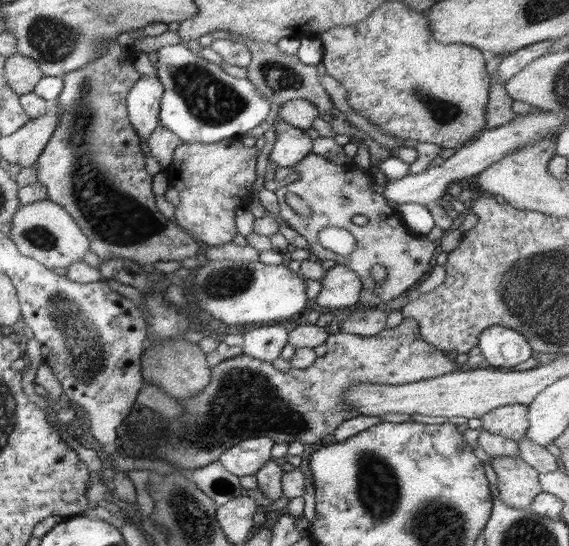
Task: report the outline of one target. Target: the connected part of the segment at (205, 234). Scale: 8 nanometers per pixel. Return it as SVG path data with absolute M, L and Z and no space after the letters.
M221 139L217 143L180 143L173 151L171 163L167 167L168 185L179 192L179 204L174 207L172 220L183 228L193 239L205 246L215 247L231 242L236 234L233 215L235 209L245 208L252 202L253 183L255 183L254 146L246 147L238 139Z

